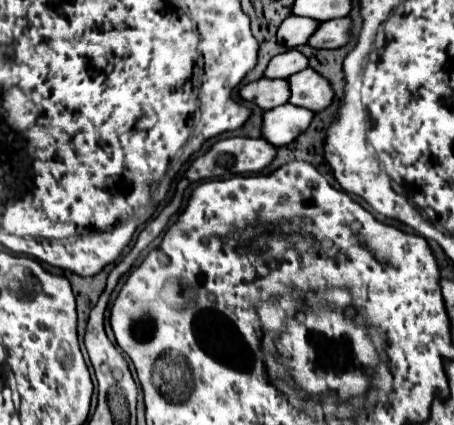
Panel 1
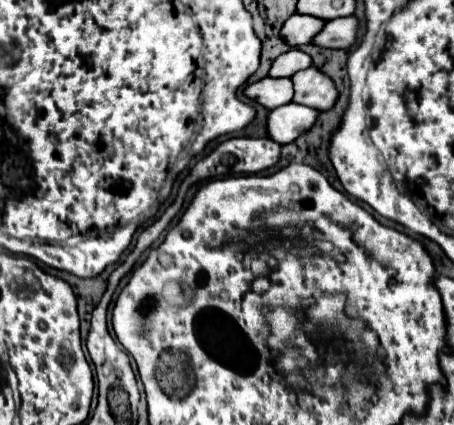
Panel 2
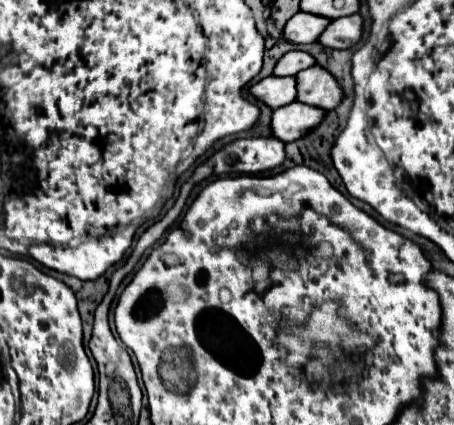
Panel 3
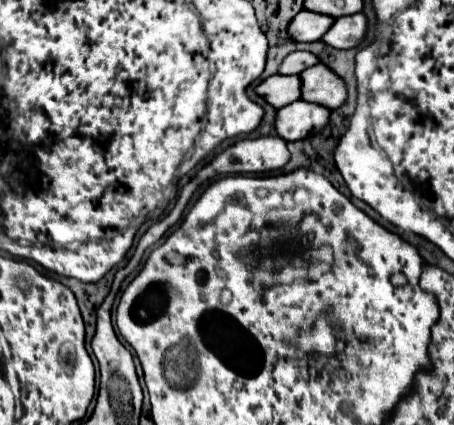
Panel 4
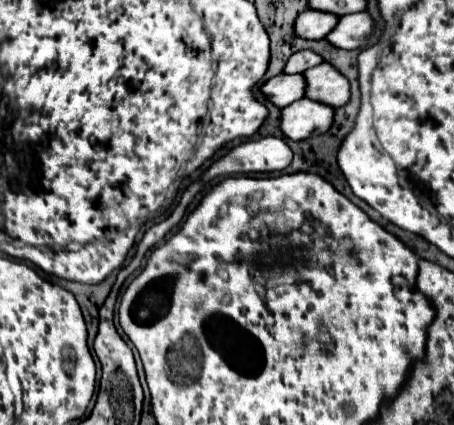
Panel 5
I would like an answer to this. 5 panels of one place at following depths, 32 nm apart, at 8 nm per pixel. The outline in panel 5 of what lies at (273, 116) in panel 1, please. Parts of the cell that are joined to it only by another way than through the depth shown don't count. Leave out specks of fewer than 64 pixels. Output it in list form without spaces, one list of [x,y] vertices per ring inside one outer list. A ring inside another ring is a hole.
[[[302,98],[282,108],[280,130],[290,140],[306,140],[310,136],[324,134],[332,126],[332,118],[334,108]]]

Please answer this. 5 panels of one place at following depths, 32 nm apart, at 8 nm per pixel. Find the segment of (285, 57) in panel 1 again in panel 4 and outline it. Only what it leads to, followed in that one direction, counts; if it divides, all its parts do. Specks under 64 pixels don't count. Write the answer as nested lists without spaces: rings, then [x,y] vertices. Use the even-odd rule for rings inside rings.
[[[290,52],[280,68],[278,68],[278,74],[284,74],[284,76],[290,76],[290,74],[300,74],[302,70],[318,64],[320,60],[316,60],[316,56],[312,56],[310,52]]]

